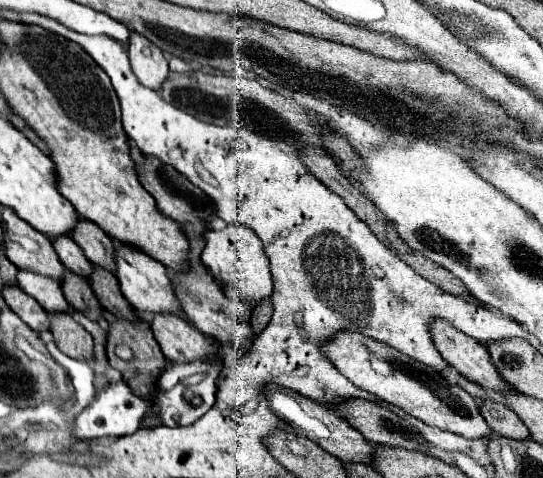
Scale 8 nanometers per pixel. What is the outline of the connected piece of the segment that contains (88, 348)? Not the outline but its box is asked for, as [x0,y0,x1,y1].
[48,313,94,361]

